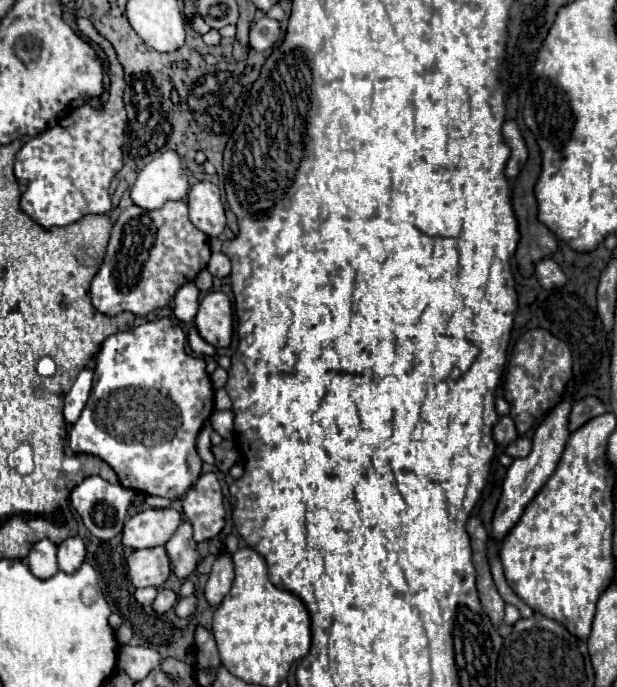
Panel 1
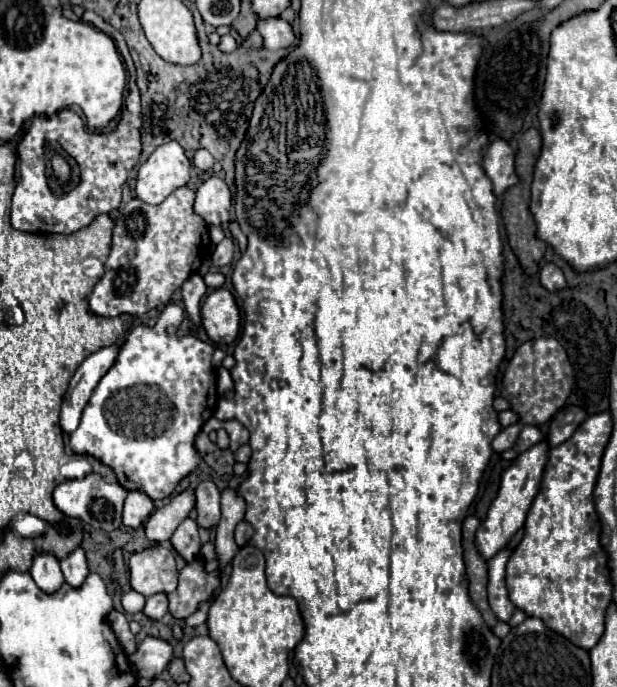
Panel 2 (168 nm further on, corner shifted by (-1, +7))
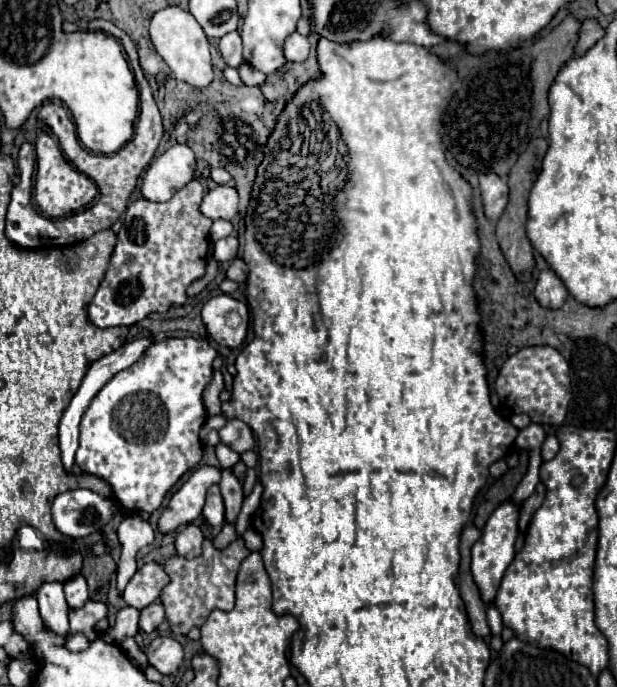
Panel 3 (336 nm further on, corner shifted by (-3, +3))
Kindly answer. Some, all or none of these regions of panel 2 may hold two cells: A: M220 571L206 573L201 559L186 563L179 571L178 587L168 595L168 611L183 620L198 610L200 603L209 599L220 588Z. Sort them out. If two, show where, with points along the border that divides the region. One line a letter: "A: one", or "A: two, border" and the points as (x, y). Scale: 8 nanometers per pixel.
A: one

